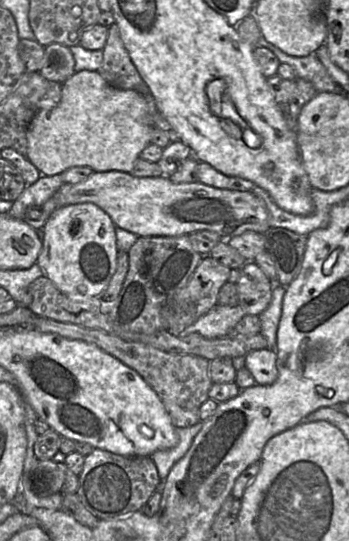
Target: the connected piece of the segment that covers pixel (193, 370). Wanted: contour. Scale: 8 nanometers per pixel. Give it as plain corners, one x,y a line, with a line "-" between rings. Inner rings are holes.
43,317
36,319
34,331
52,333
67,339
94,344
135,370
156,392
170,415
175,428
190,427
200,421
200,407
209,399
209,390
213,385
209,375
209,361
207,359
192,355
167,353
144,343
126,342
99,329
61,323

